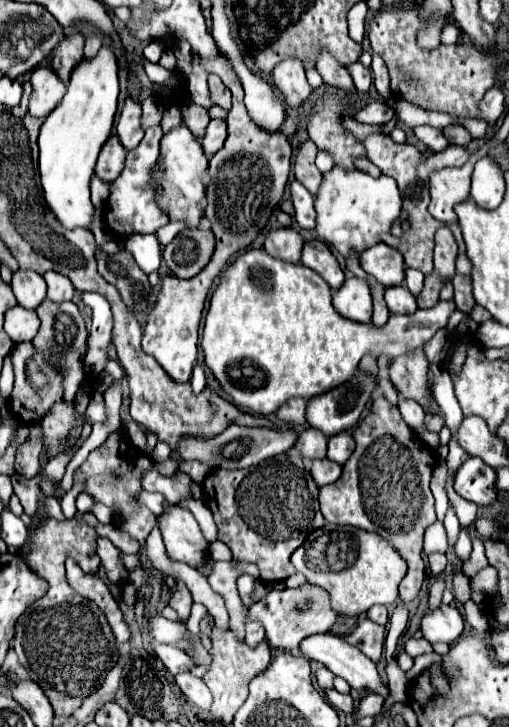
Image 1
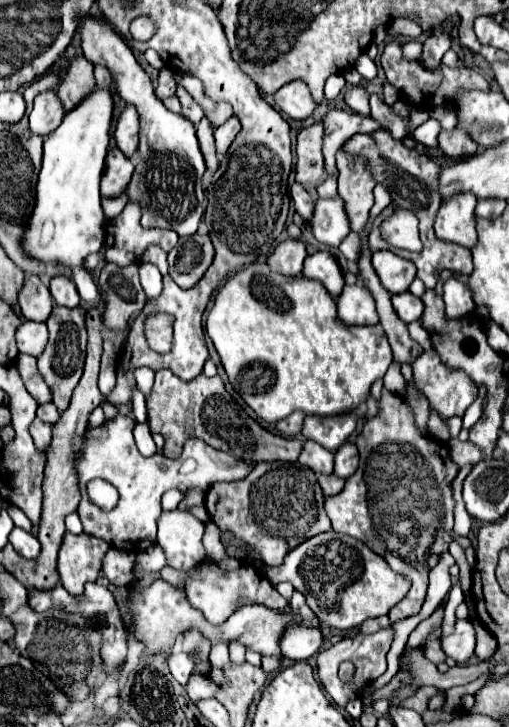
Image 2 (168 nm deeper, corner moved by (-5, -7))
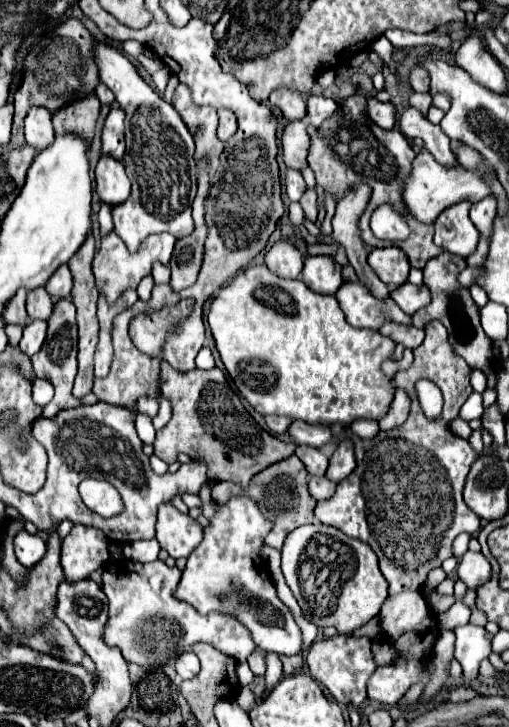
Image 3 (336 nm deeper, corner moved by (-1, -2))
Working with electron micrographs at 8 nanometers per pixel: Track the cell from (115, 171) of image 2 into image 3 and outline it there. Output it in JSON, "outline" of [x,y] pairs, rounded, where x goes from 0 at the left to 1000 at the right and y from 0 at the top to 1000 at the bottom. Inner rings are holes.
{"outline":[[[200,215],[189,228],[189,264],[200,278],[228,283],[255,270],[255,248],[244,226],[220,215]]]}

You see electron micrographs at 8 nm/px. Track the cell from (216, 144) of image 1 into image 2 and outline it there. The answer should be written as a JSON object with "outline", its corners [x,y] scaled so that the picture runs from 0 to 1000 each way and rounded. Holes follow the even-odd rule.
{"outline":[[[452,161],[440,172],[432,172],[424,180],[420,180],[420,188],[424,188],[424,205],[428,210],[444,210],[448,202],[456,199],[460,188],[468,186],[472,180],[472,166],[464,161]]]}

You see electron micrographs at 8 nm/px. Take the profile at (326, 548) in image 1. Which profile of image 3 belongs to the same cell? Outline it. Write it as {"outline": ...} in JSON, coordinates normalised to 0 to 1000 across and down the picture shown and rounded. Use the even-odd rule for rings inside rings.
{"outline":[[[605,721],[562,737],[554,751],[554,787],[578,814],[597,850],[629,864],[656,861],[668,872],[692,872],[735,850],[762,823],[762,801],[750,795],[743,768],[699,740],[640,721]]]}

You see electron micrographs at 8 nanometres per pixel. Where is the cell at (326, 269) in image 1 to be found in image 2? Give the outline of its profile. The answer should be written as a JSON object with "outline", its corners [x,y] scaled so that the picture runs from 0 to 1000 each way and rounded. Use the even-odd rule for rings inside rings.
{"outline":[[[625,345],[625,348],[609,351],[609,354],[601,354],[593,376],[605,384],[629,387],[656,411],[668,409],[668,403],[676,398],[676,378],[672,378],[660,356],[652,354],[652,348]]]}

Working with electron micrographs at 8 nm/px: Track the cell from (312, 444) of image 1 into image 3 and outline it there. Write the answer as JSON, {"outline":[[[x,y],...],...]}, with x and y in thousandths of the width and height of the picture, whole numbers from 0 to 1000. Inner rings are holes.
{"outline":[[[585,613],[582,627],[597,635],[605,652],[613,655],[637,655],[644,644],[644,630],[617,613]]]}

